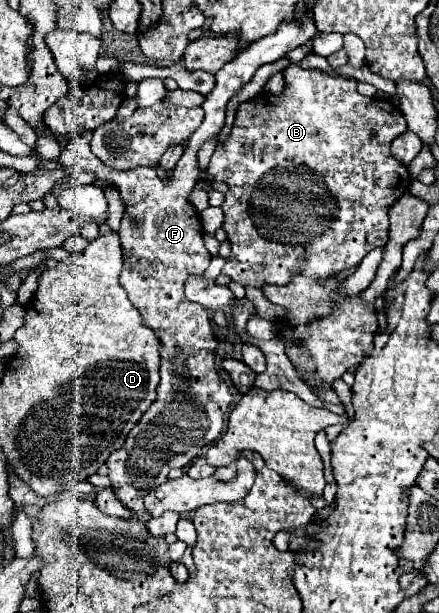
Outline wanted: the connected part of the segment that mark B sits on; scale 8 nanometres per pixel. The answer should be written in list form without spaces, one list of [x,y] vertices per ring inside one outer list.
[[[289,65],[283,71],[285,77],[285,89],[279,95],[259,95],[247,103],[241,103],[235,115],[235,123],[223,143],[219,143],[211,155],[211,161],[207,165],[207,177],[215,191],[221,191],[225,195],[225,201],[221,205],[223,209],[223,229],[227,233],[231,255],[227,257],[227,265],[223,267],[223,273],[229,275],[235,283],[241,283],[243,287],[263,287],[263,285],[285,285],[293,275],[303,273],[313,279],[327,279],[339,271],[357,267],[361,259],[375,247],[383,247],[387,243],[387,231],[389,231],[389,207],[407,191],[407,185],[411,181],[411,175],[405,165],[399,167],[399,163],[391,155],[391,143],[395,137],[403,135],[407,131],[407,123],[403,121],[403,115],[399,113],[399,107],[393,105],[389,99],[381,97],[363,97],[357,93],[357,83],[353,79],[333,77],[327,75],[321,69],[303,69],[299,65]]]

